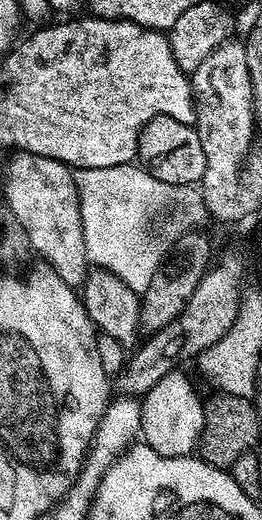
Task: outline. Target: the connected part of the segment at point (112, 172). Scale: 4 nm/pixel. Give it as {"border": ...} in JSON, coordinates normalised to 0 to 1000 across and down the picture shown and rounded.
{"border":[[[481,313],[416,325],[282,331],[321,442],[324,487],[351,515],[382,513],[477,540],[492,556],[553,562],[630,496],[630,477],[576,467],[576,427],[622,413],[622,452],[668,463],[782,421],[775,377],[740,358],[679,360],[599,348],[538,317]]]}

